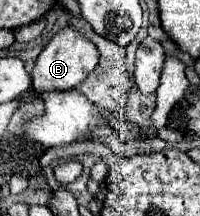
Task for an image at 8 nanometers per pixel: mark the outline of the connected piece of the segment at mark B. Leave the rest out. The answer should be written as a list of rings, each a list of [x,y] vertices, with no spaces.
[[[70,26],[62,28],[48,46],[40,52],[34,70],[32,70],[32,82],[38,92],[52,92],[52,90],[74,90],[78,84],[84,82],[84,78],[96,68],[100,58],[98,48],[78,32],[74,32]]]

